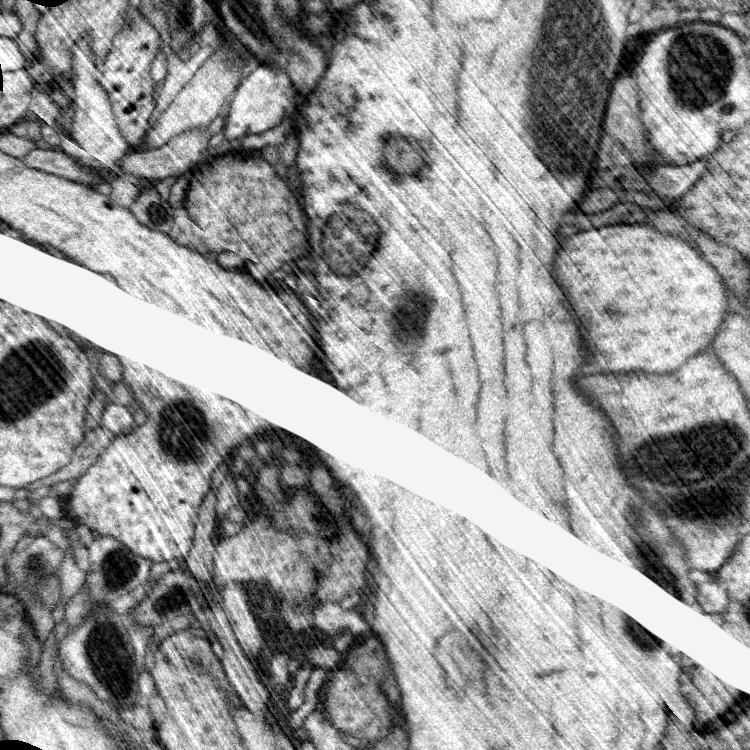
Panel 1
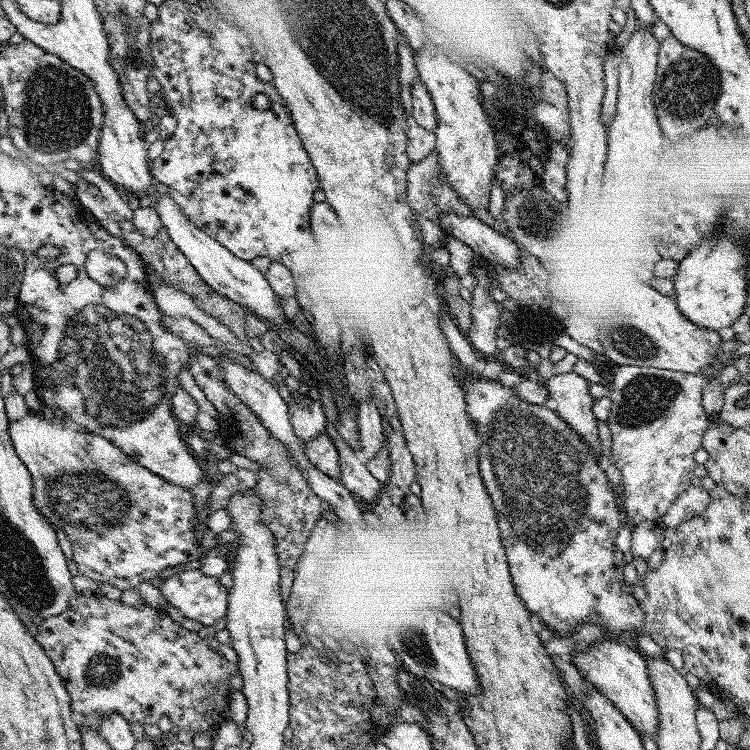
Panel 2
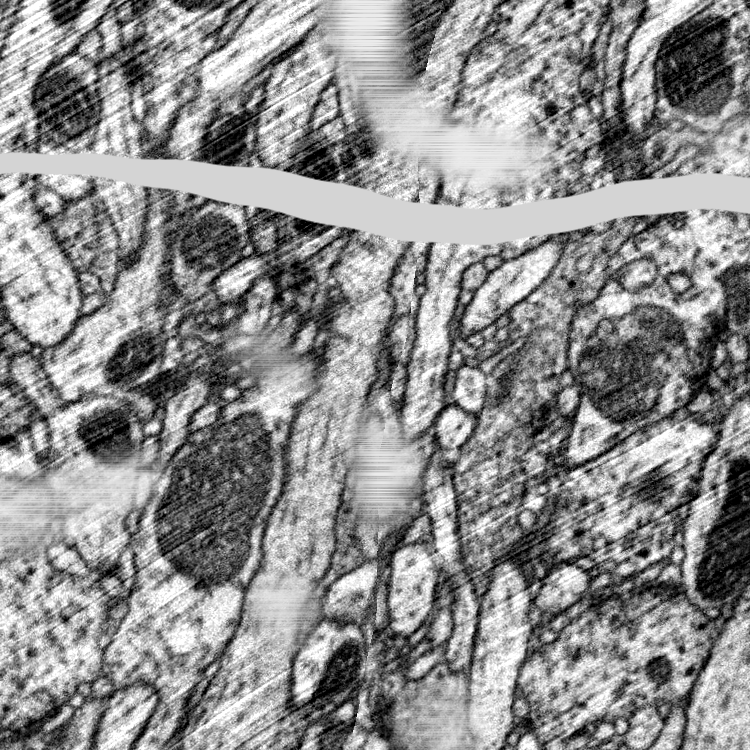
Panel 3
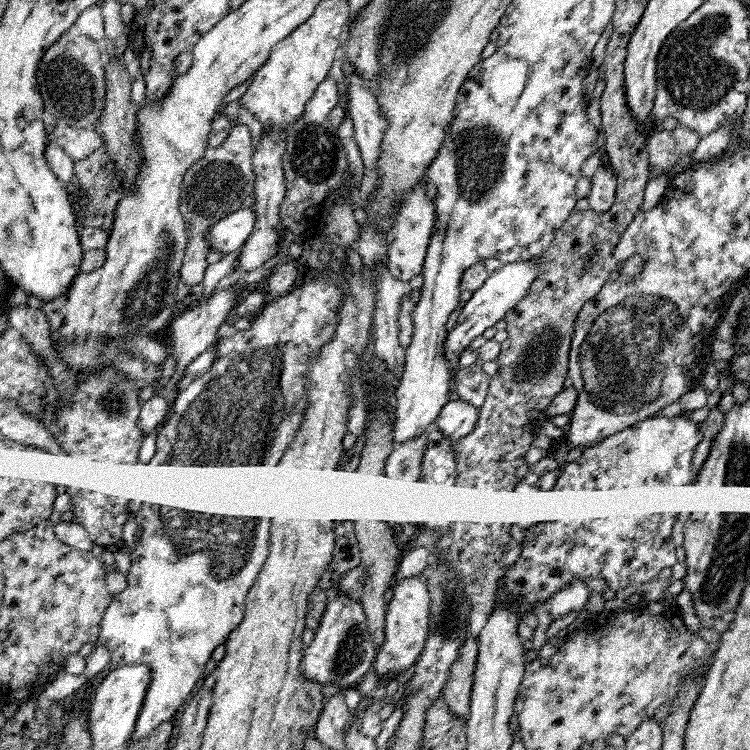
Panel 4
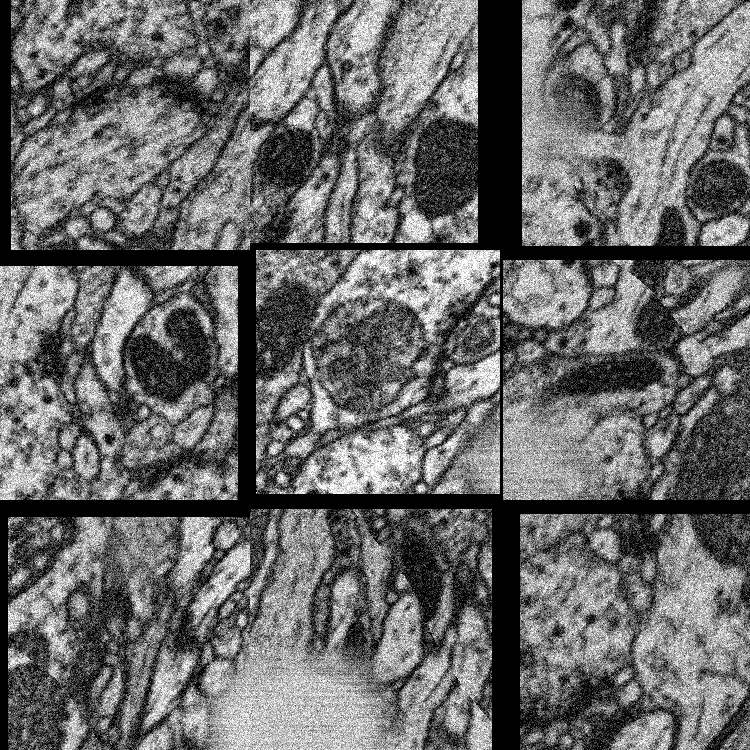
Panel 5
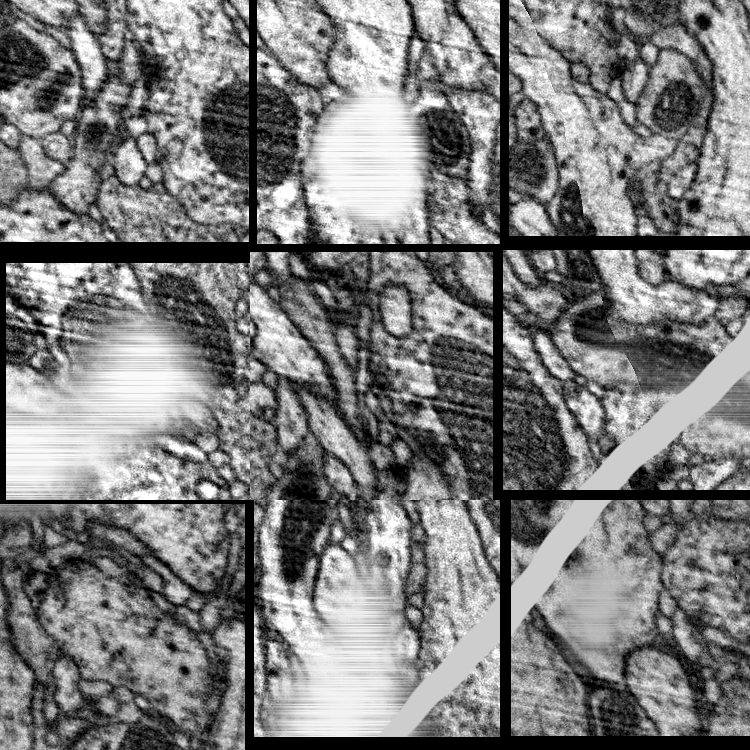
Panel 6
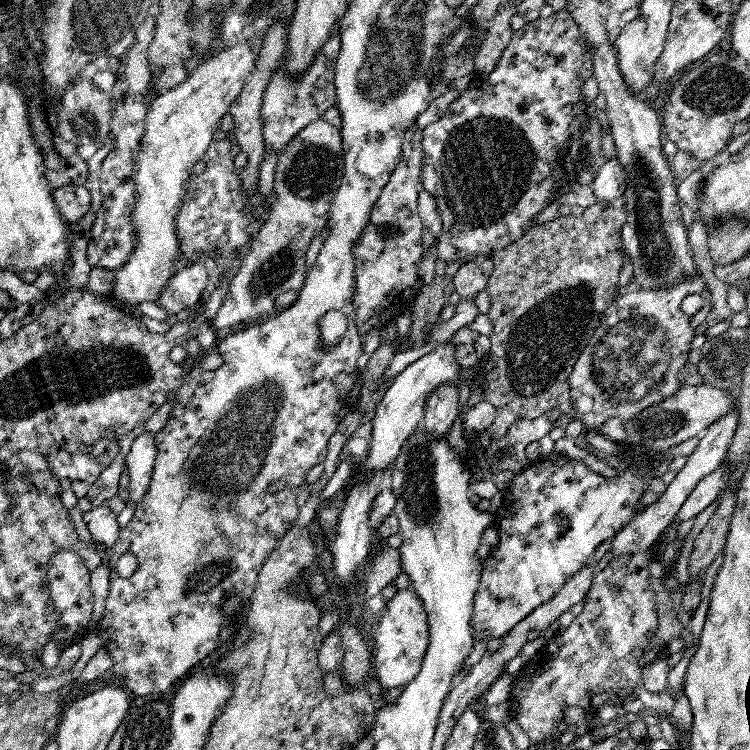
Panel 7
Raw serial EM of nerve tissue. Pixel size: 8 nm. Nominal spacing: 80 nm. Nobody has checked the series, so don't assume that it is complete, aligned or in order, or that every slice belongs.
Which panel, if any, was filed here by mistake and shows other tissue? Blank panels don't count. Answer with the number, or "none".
1

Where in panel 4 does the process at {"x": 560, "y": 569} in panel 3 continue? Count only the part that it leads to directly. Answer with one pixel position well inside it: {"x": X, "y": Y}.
{"x": 572, "y": 598}

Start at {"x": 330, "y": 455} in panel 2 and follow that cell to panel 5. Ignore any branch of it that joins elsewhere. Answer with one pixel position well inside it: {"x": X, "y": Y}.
{"x": 215, "y": 678}

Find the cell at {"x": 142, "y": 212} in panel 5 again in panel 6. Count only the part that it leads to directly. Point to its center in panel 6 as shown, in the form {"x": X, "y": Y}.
{"x": 67, "y": 696}

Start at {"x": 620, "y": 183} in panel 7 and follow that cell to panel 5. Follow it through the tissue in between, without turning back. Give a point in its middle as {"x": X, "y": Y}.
{"x": 86, "y": 459}

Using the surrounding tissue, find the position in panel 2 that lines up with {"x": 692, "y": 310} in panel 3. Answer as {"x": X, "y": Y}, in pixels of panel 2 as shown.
{"x": 48, "y": 304}

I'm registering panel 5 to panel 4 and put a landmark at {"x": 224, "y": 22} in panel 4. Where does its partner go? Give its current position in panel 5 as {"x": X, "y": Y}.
{"x": 726, "y": 21}

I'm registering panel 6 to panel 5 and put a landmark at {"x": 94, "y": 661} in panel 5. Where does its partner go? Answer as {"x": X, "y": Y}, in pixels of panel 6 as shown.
{"x": 387, "y": 372}

